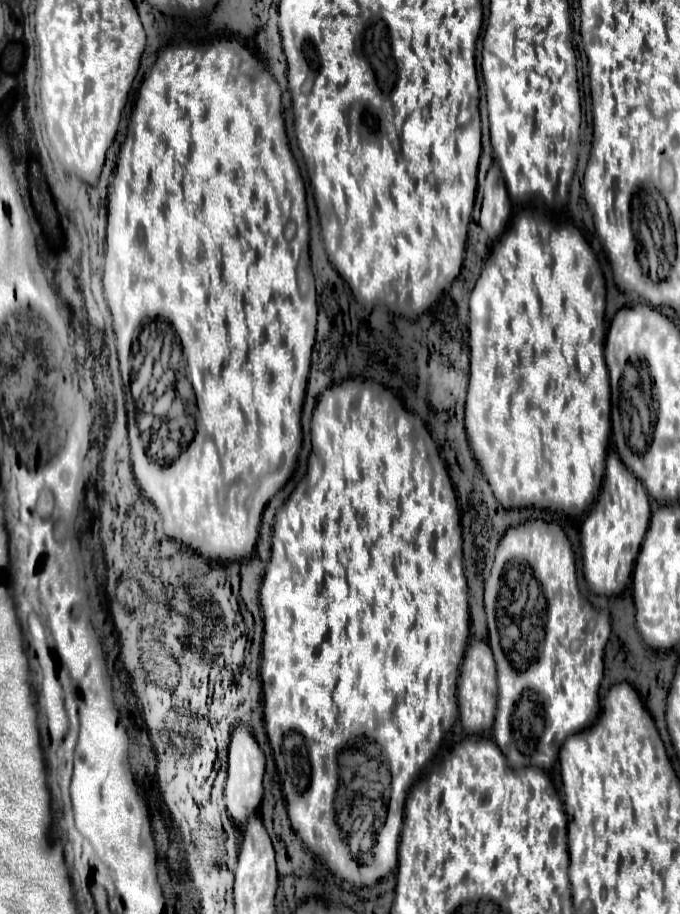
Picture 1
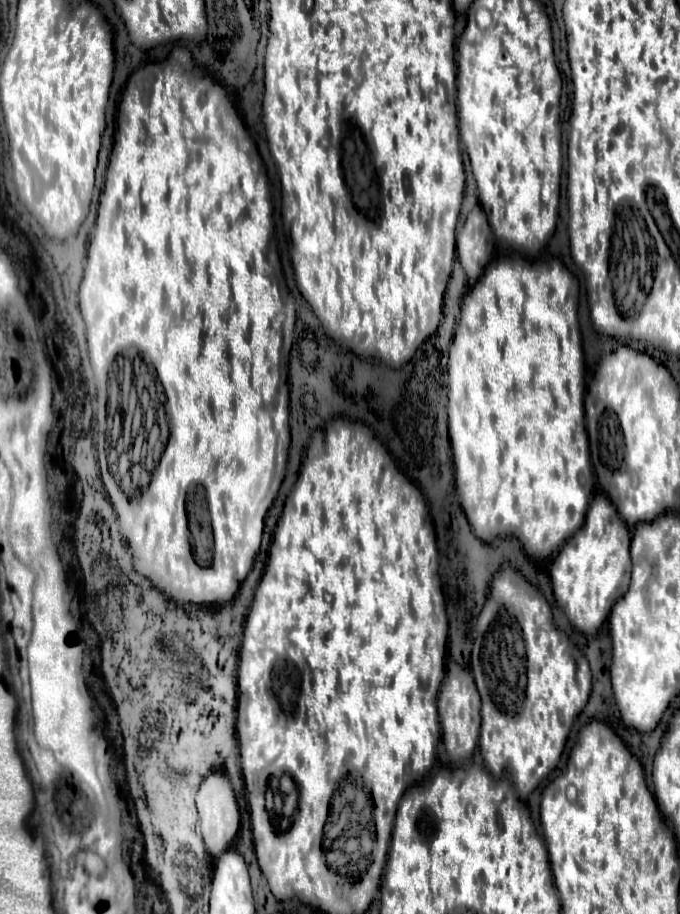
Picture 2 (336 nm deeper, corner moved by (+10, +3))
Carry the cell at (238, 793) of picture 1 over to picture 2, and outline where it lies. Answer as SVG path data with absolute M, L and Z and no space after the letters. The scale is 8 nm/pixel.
M215 771L209 779L205 779L201 783L201 787L197 791L197 809L199 809L199 821L201 821L205 851L211 857L217 857L231 847L231 843L237 835L237 829L239 829L239 807L237 807L231 783L227 777L223 777L223 773Z

